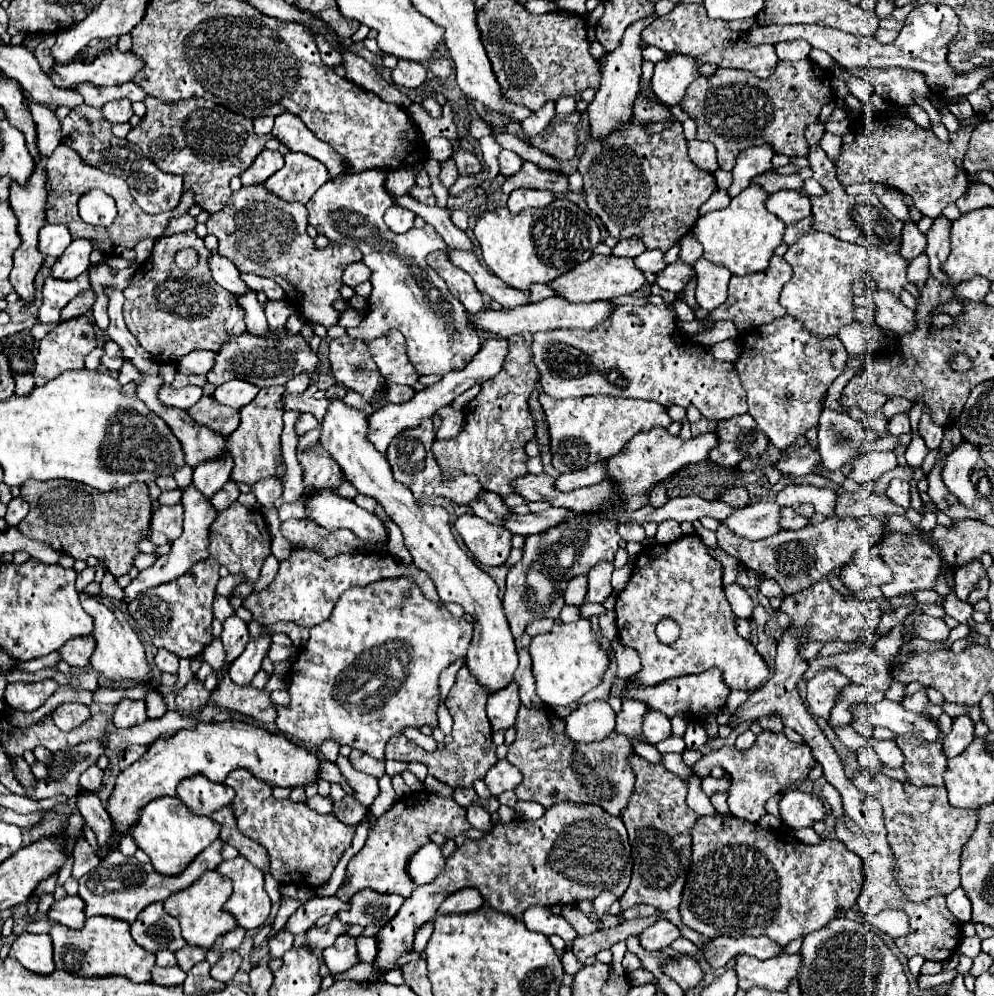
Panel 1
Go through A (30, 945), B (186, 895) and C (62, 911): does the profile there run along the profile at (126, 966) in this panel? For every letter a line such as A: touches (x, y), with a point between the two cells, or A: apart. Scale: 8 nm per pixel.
A: touches (52, 950)
B: apart
C: touches (71, 927)

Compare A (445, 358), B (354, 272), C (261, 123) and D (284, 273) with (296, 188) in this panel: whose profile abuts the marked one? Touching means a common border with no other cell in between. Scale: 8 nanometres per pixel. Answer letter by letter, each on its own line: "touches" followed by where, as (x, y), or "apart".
A: touches (317, 189)
B: apart
C: apart
D: touches (281, 198)

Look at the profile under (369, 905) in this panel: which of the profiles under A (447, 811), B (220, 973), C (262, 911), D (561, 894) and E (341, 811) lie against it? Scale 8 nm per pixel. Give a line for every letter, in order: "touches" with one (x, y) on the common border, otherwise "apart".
A: touches (377, 891)
B: apart
C: apart
D: touches (394, 915)
E: apart

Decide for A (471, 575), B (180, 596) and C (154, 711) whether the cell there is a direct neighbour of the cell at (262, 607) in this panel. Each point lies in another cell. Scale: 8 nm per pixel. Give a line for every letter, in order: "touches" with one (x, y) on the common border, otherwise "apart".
A: touches (430, 578)
B: apart
C: apart

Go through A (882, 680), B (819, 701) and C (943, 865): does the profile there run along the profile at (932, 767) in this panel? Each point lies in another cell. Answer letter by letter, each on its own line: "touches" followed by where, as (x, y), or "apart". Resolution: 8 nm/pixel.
A: apart
B: apart
C: touches (924, 785)

